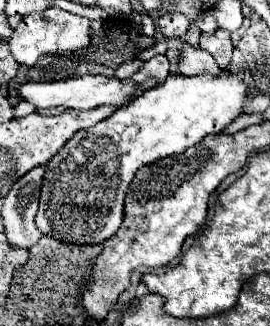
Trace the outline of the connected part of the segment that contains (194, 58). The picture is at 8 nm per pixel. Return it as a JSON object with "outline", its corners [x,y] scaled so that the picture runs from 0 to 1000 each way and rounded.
{"outline":[[[678,126],[678,150],[663,163],[663,218],[678,230],[722,230],[730,218],[811,218],[811,199],[767,156]]]}

